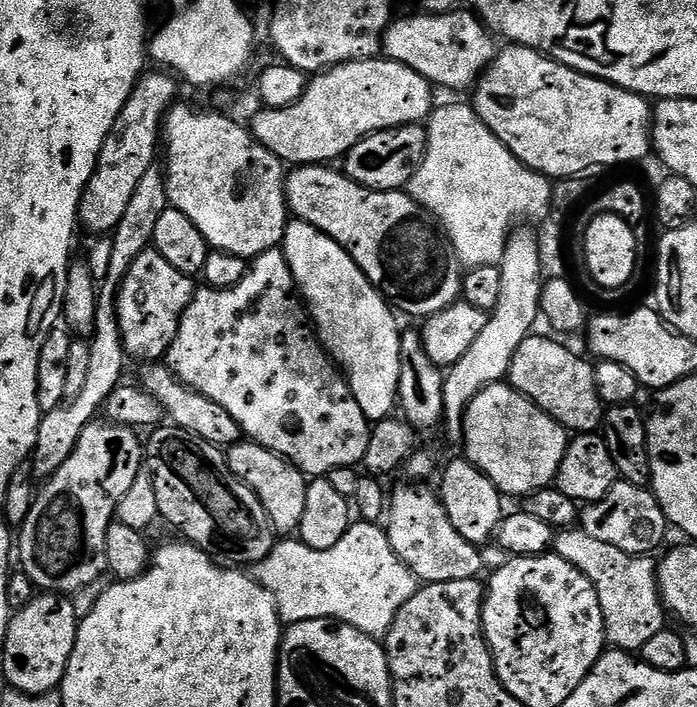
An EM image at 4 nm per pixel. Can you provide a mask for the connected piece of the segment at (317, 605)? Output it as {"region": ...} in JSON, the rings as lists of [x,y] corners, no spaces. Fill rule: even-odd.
{"region":[[[376,522],[349,524],[346,534],[342,534],[342,542],[338,542],[338,546],[330,546],[330,550],[314,550],[299,538],[281,539],[270,550],[270,554],[262,558],[262,562],[255,564],[254,578],[262,587],[270,590],[276,599],[281,621],[285,625],[291,626],[307,620],[338,620],[373,638],[387,636],[394,618],[398,618],[398,610],[402,610],[402,606],[414,598],[418,587],[418,579],[411,572],[410,566],[394,552],[387,531]]]}

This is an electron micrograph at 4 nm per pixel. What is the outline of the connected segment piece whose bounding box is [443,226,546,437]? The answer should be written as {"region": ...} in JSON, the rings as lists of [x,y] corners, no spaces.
{"region":[[[520,226],[513,231],[508,238],[508,245],[504,251],[502,262],[498,265],[502,274],[502,291],[498,298],[498,306],[486,322],[486,327],[482,330],[482,334],[478,334],[478,338],[474,338],[474,342],[470,346],[470,350],[466,350],[466,354],[462,354],[458,358],[458,362],[447,369],[444,377],[444,423],[443,427],[448,428],[448,432],[452,436],[459,437],[464,431],[464,412],[470,406],[470,402],[483,390],[492,384],[499,384],[505,379],[510,370],[510,362],[514,362],[514,354],[518,350],[518,346],[522,346],[522,342],[526,337],[533,335],[536,319],[541,319],[540,311],[540,295],[546,283],[540,270],[540,237],[535,231],[531,232],[531,227]]]}

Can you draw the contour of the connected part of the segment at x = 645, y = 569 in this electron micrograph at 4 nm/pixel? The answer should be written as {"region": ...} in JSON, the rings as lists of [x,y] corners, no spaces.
{"region":[[[581,528],[559,531],[553,539],[553,549],[558,556],[570,561],[576,569],[582,570],[590,579],[591,584],[598,593],[599,605],[602,607],[605,641],[613,649],[629,654],[637,653],[642,646],[654,638],[655,634],[665,631],[667,625],[665,622],[668,616],[660,600],[656,574],[658,564],[653,557],[626,554],[625,551],[618,549],[616,546],[607,545],[606,542],[589,536]]]}

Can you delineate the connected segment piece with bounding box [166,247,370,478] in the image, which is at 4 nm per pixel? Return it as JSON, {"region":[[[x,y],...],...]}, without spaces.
{"region":[[[283,247],[255,257],[242,282],[232,288],[197,287],[182,314],[166,363],[187,388],[218,402],[247,439],[277,452],[309,477],[324,478],[336,468],[351,468],[363,461],[370,421],[310,323]]]}

